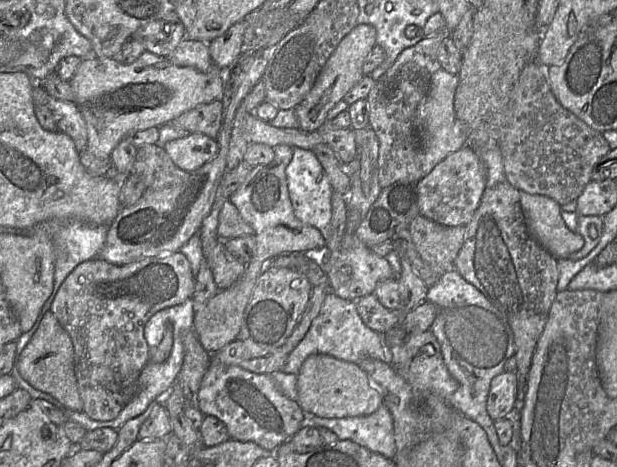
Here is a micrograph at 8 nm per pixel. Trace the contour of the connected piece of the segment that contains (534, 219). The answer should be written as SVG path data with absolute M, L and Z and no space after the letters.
M520 191L521 206L525 222L531 236L557 259L569 258L579 251L585 240L577 232L571 231L565 224L561 212L562 206L554 199L540 194L530 194Z

